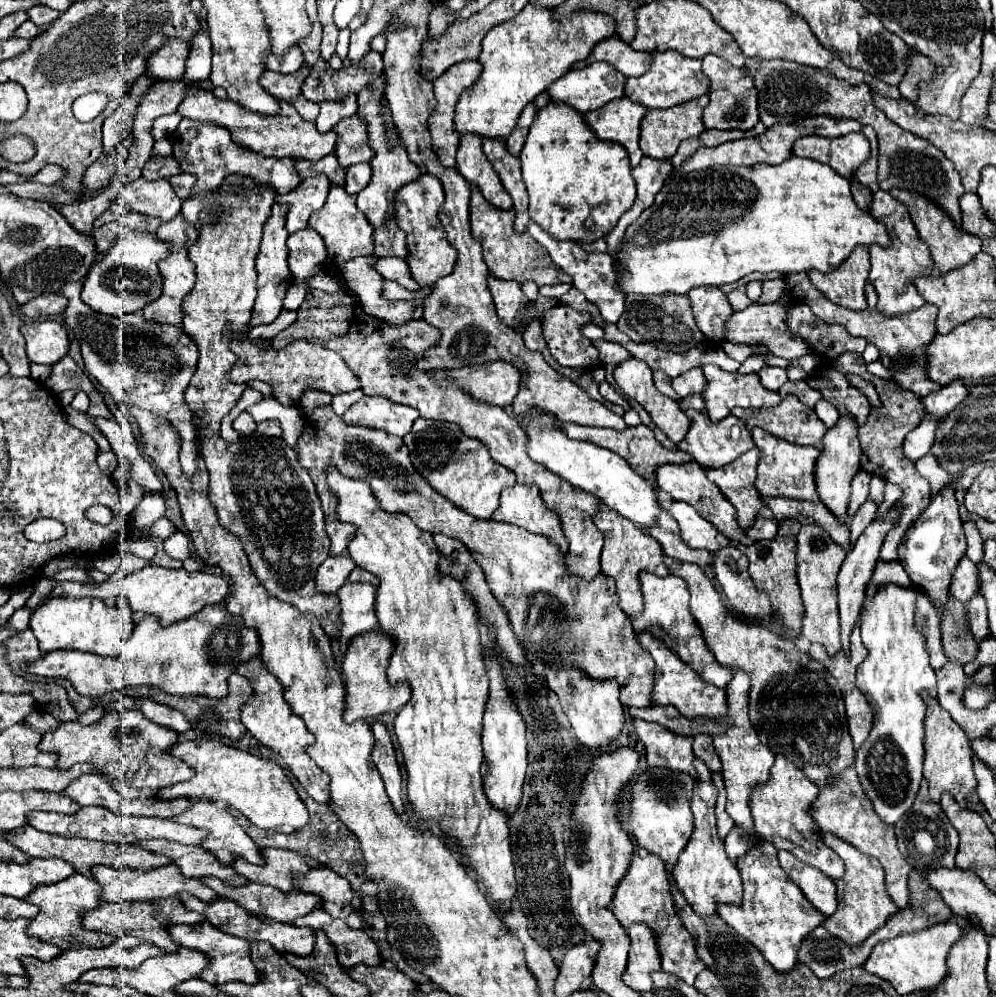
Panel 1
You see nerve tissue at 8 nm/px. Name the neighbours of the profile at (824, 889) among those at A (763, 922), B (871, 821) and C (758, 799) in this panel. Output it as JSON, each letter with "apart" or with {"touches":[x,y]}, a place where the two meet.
{"A":{"touches":[798,887]},"B":"apart","C":{"touches":[806,863]}}

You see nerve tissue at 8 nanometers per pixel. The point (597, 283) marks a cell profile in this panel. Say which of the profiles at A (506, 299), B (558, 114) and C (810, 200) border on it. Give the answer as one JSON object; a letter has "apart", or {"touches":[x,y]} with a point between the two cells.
{"A":"apart","B":{"touches":[552,235]},"C":{"touches":[619,286]}}

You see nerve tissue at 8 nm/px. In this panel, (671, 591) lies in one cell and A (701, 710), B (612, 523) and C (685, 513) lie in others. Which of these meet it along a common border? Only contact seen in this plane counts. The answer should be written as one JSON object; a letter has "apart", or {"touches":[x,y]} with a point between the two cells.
{"A":{"touches":[682,660]},"B":{"touches":[641,589]},"C":"apart"}

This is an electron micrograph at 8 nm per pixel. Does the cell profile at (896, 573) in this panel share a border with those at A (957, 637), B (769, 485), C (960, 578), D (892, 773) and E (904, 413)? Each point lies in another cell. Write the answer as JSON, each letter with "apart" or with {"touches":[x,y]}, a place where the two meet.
{"A":"apart","B":"apart","C":"apart","D":{"touches":[884,584]},"E":{"touches":[887,561]}}

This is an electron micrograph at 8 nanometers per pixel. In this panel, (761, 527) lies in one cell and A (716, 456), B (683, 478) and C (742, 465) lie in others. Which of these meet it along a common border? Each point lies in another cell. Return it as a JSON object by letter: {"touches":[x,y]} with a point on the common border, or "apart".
{"A":"apart","B":{"touches":[749,536]},"C":{"touches":[756,518]}}

